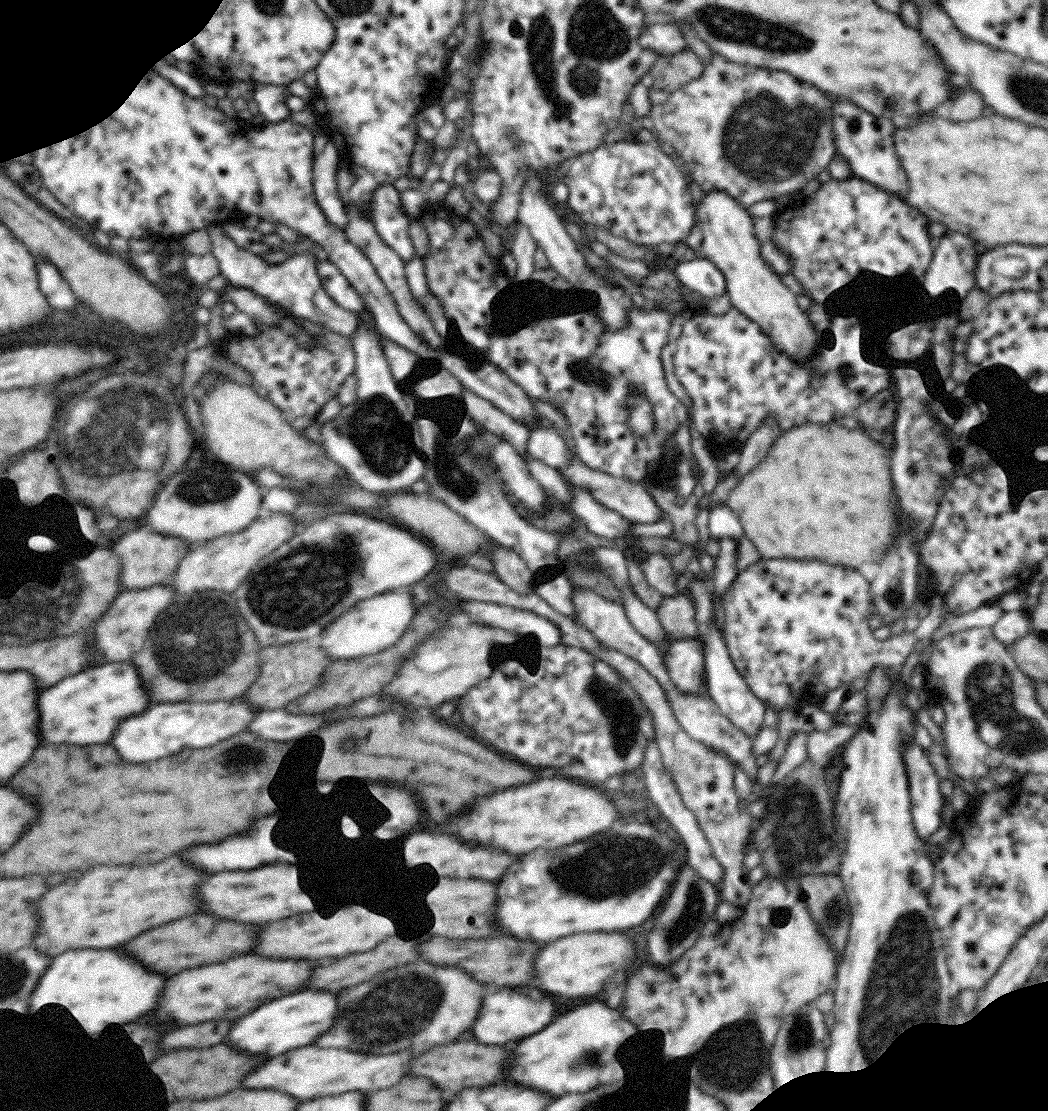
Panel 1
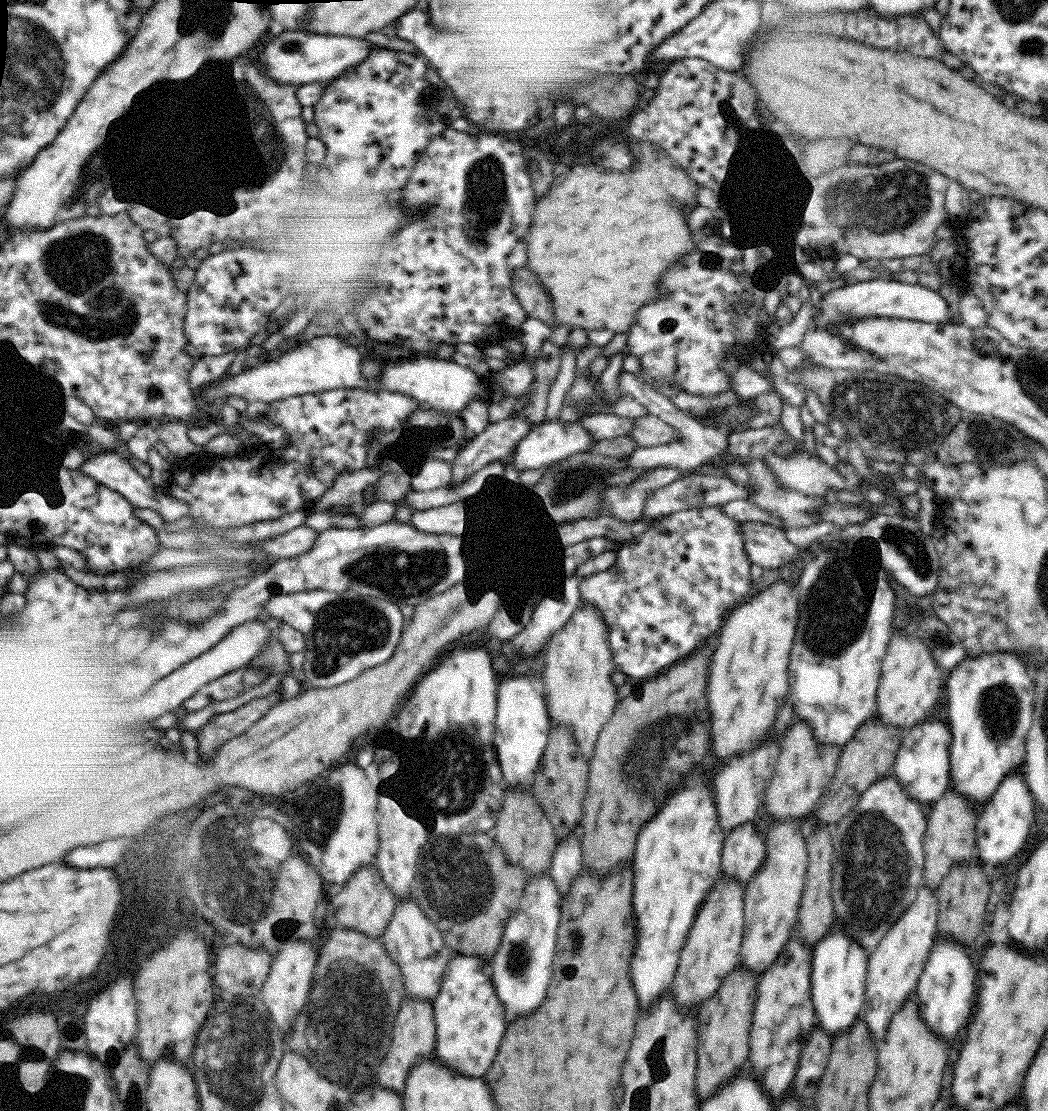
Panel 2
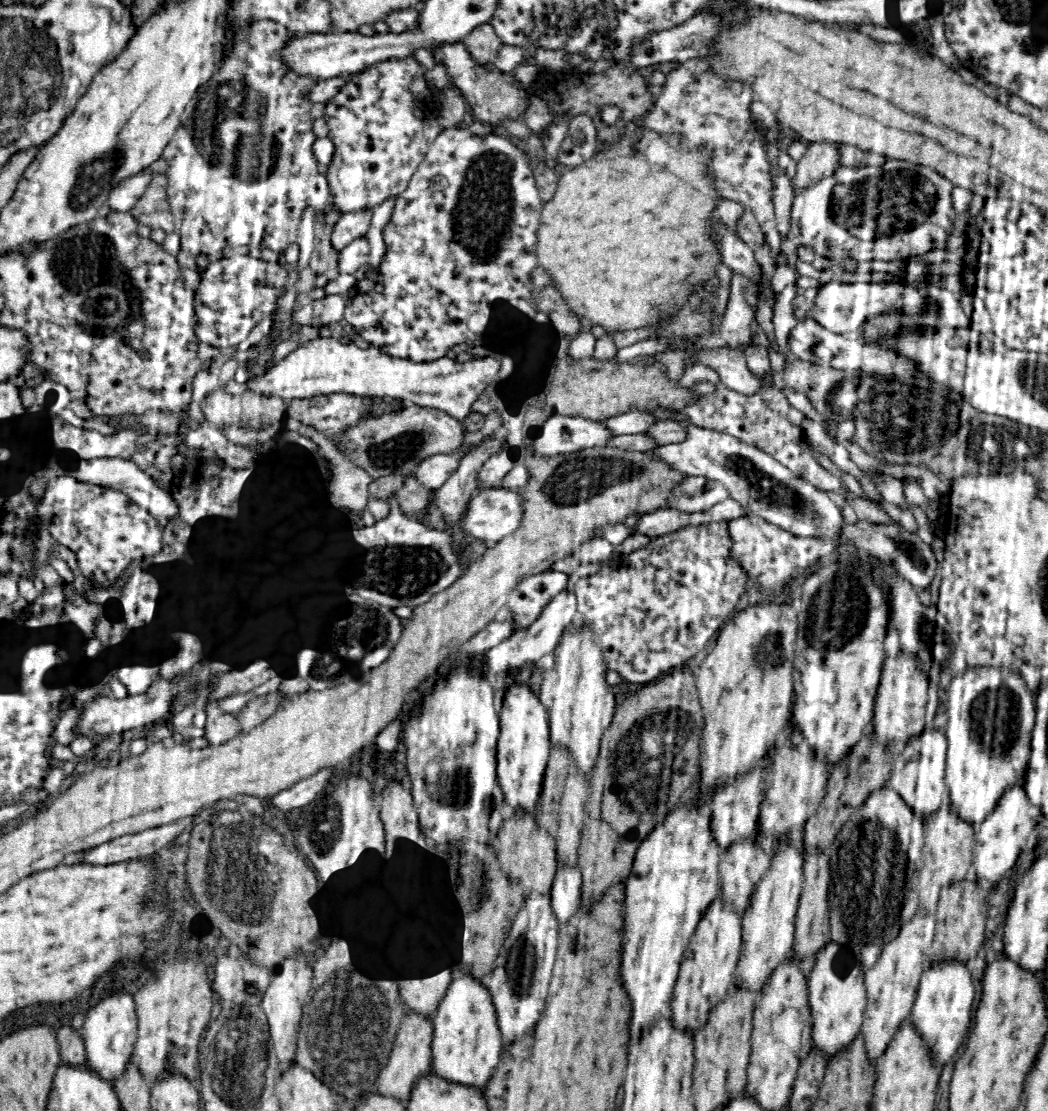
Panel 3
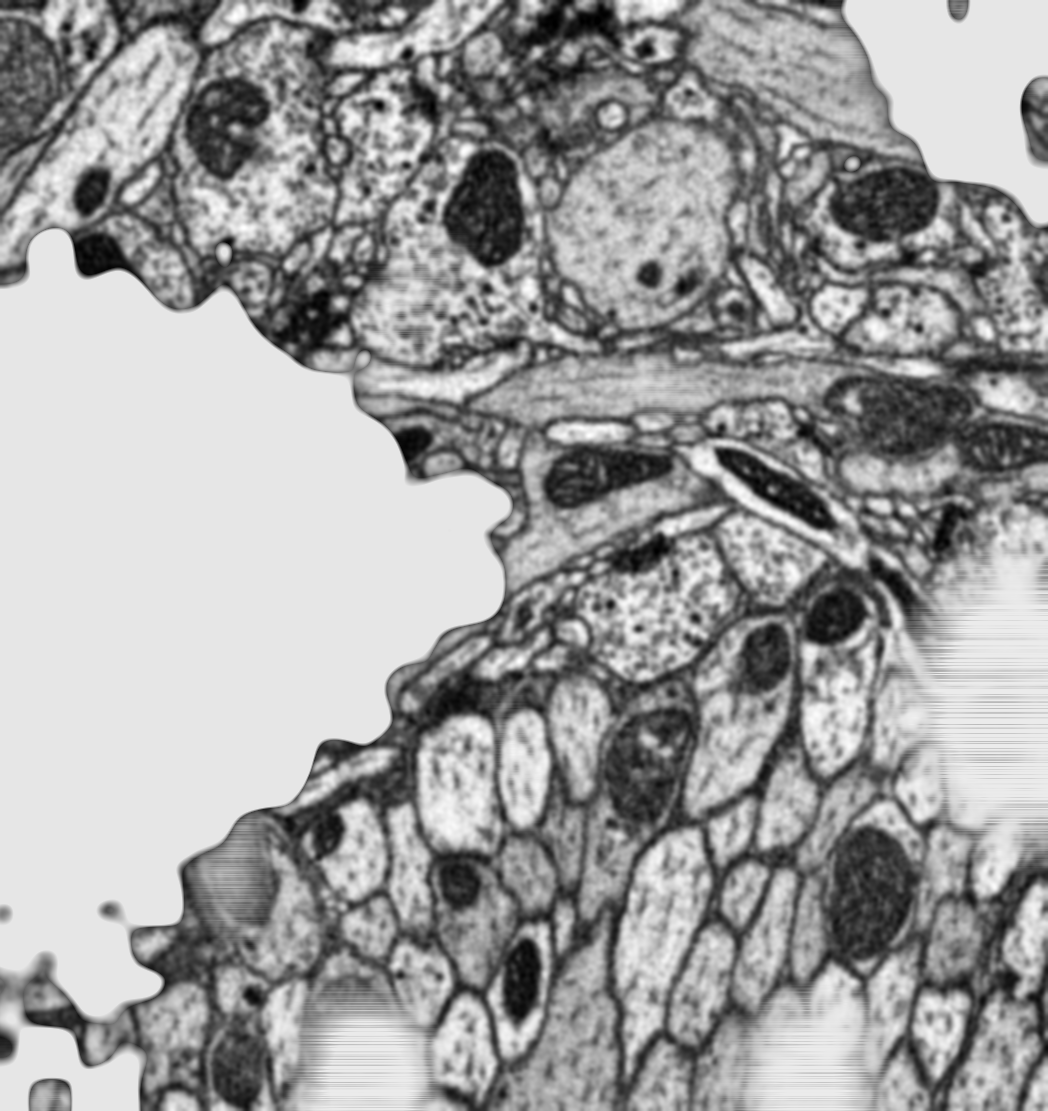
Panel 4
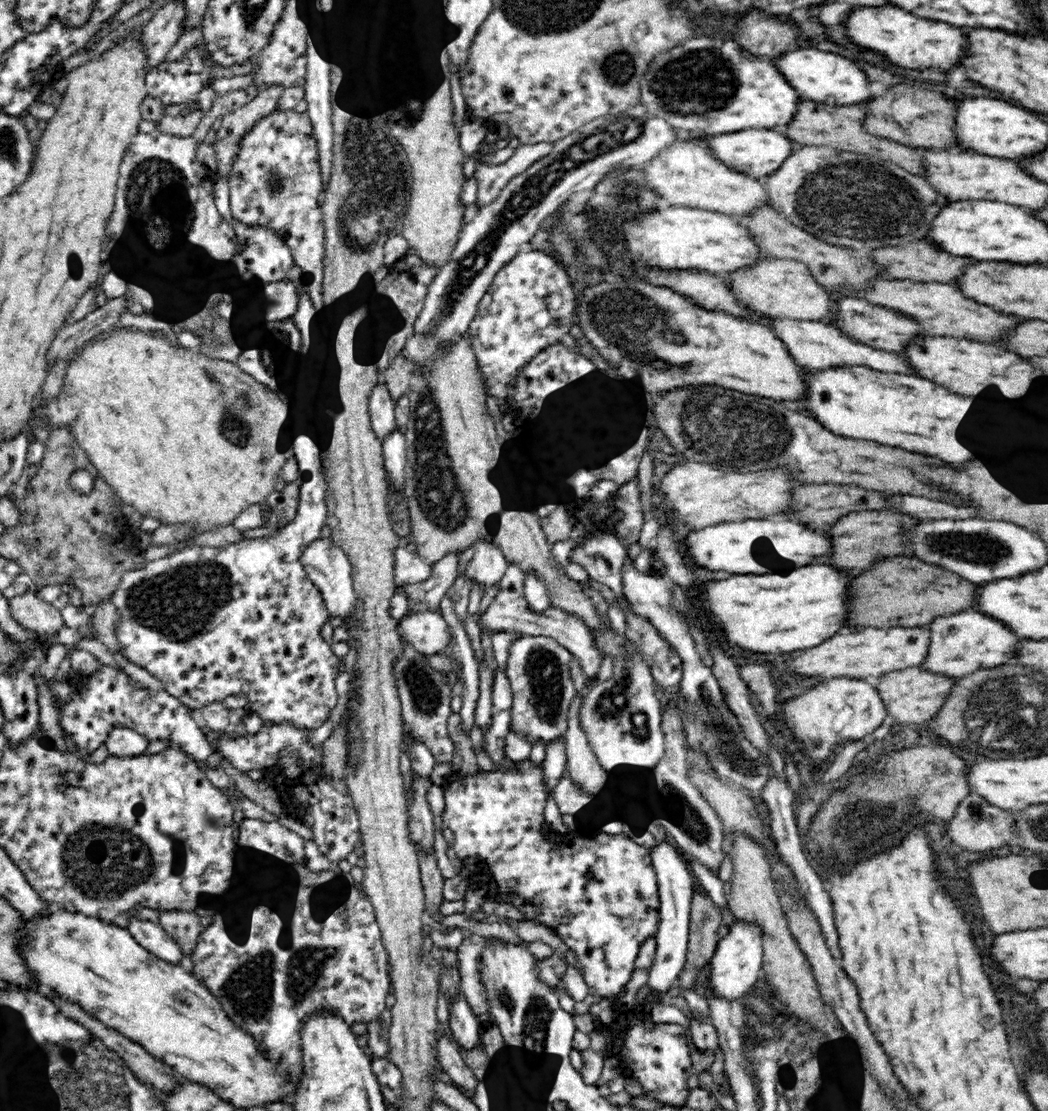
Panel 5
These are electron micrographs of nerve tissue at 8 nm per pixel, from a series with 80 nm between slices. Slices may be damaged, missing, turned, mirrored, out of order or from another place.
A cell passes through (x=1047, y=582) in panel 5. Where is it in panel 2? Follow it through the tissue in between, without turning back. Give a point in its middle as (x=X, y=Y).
(x=470, y=1020)

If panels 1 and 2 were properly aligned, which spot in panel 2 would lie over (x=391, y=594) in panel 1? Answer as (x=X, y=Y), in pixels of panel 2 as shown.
(x=496, y=683)

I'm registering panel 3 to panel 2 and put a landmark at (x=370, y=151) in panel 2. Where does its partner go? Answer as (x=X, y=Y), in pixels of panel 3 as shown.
(x=370, y=151)

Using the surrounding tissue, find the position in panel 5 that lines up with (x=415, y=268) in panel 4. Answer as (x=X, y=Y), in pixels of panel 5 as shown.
(x=240, y=674)

